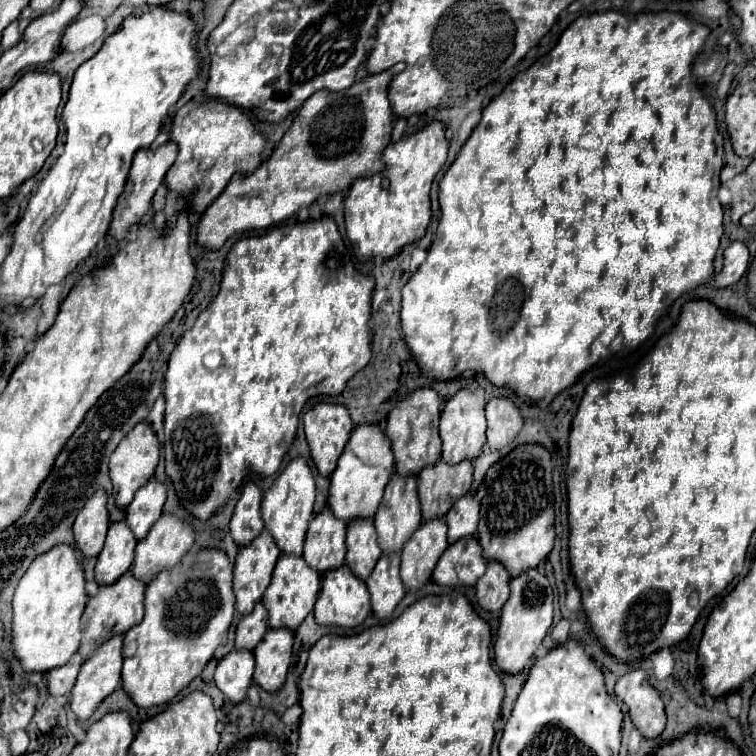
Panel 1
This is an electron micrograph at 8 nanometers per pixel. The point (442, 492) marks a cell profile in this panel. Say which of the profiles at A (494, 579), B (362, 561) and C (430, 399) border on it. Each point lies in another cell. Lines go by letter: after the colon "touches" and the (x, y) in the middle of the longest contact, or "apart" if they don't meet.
A: apart
B: apart
C: touches (427, 466)

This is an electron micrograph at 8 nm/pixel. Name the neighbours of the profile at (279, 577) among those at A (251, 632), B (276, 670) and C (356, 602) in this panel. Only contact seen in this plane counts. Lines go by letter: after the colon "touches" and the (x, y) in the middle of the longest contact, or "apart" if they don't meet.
A: touches (265, 613)
B: touches (281, 629)
C: touches (317, 594)

